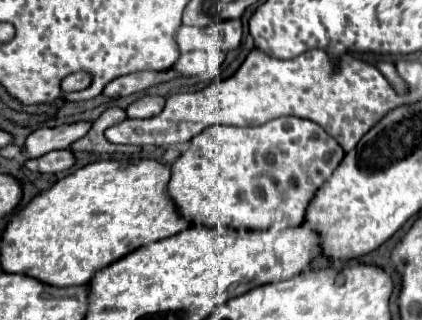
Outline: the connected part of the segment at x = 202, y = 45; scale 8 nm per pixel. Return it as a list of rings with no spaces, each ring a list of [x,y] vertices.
[[[216,19],[218,20],[219,22],[212,21],[210,25],[186,25],[182,21],[182,27],[176,33],[176,43],[180,51],[184,53],[202,49],[202,53],[206,53],[206,62],[208,61],[204,73],[184,77],[195,77],[196,80],[204,82],[211,81],[221,74],[221,65],[227,53],[240,47],[243,36],[241,19]]]

